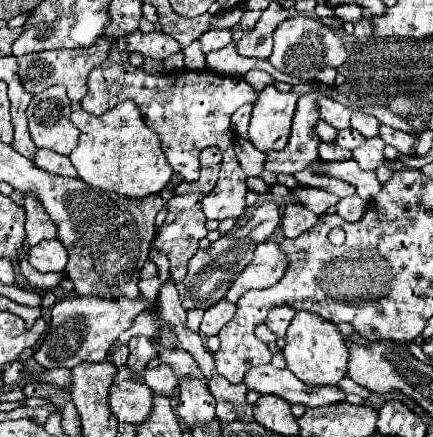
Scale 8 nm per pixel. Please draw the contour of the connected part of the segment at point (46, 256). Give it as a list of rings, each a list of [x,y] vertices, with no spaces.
[[[57,238],[45,240],[29,248],[27,260],[39,272],[63,272],[67,264],[67,250]]]

